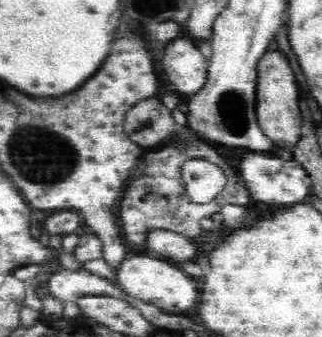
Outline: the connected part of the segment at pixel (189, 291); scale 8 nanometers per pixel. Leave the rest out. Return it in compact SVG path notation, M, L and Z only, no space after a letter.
M143 251L143 254L125 258L115 272L120 289L135 299L159 307L161 311L179 313L185 309L194 310L199 303L201 289L196 285L196 281L175 267L169 259L166 260L153 253Z

